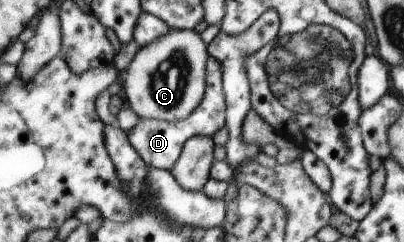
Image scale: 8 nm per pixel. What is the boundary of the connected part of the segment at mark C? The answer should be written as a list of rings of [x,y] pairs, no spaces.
[[[167,29],[164,37],[140,47],[124,70],[124,105],[139,119],[165,122],[184,119],[203,98],[208,55],[206,45],[193,29]]]

